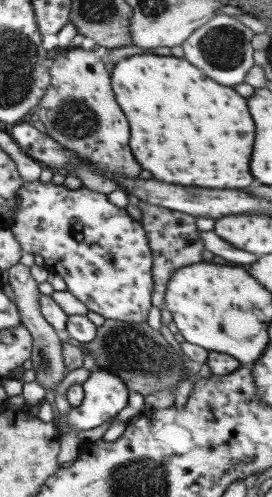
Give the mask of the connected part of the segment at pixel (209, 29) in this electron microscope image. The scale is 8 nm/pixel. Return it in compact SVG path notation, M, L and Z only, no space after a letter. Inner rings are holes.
M216 16L200 26L186 42L183 42L184 58L193 66L201 68L215 82L234 87L244 82L246 72L254 65L254 50L251 44L253 35L245 24L235 20L233 16Z

